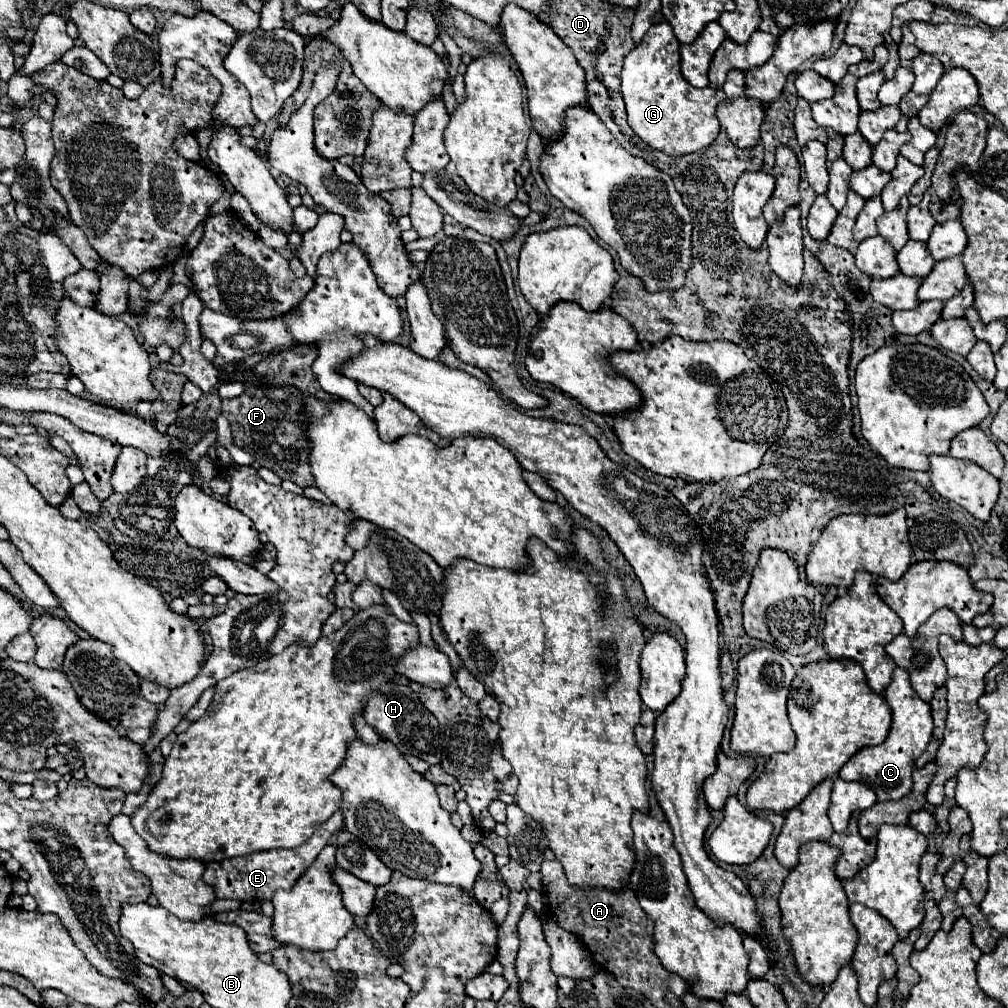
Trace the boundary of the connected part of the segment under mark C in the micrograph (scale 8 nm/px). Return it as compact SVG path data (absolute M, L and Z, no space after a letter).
M895 669L889 687L885 689L885 701L891 705L893 723L889 729L887 739L877 747L867 747L857 751L839 771L839 777L845 781L859 781L877 793L879 801L897 801L911 791L911 771L915 767L915 759L925 751L931 731L933 731L933 717L931 705L925 703L911 687L909 673L903 669Z

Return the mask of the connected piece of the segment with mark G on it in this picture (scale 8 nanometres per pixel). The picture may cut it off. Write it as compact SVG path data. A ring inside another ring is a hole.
M667 21L653 25L645 39L625 57L621 91L627 107L629 127L651 147L667 155L687 155L709 147L719 135L715 107L725 99L721 89L695 89L681 75L679 41Z

